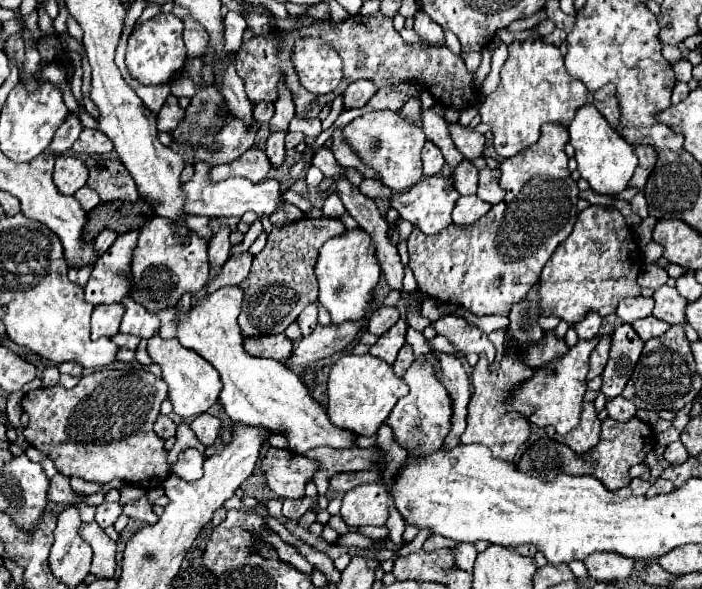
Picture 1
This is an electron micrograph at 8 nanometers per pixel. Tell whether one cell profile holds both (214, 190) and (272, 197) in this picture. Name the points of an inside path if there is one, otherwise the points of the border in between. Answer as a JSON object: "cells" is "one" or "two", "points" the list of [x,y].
{"cells":"one","points":[[243,197]]}

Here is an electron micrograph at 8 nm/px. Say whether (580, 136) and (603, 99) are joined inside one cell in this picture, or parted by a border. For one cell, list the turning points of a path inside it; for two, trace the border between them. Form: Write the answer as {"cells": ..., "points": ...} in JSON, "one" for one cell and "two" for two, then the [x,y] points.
{"cells":"two","points":[[568,126],[573,121],[579,107],[591,104],[607,119],[611,127],[617,129]]}

